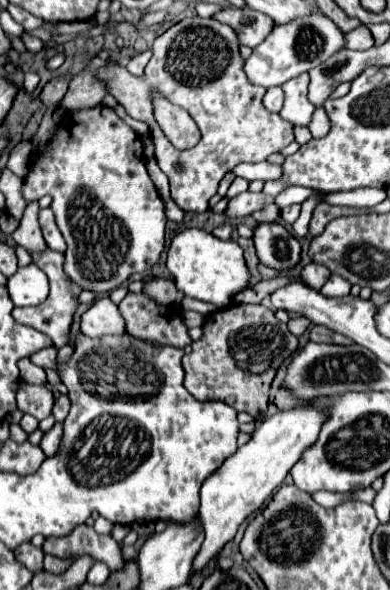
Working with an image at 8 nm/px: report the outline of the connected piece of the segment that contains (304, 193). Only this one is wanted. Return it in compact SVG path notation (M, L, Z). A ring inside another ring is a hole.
M287 185L277 197L275 197L275 205L279 205L279 209L285 209L293 203L303 203L307 197L315 195L311 189L299 187L299 185Z

